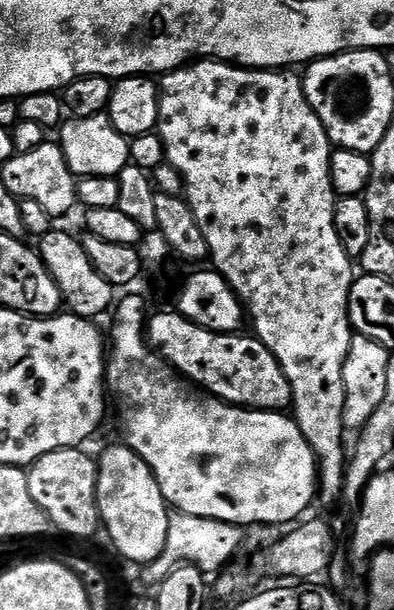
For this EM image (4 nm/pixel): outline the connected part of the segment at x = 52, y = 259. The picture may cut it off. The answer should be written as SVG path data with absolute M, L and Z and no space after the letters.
M53 228L49 234L39 235L38 242L40 242L40 246L38 245L40 259L46 264L50 276L54 276L63 305L71 313L80 318L96 320L99 319L99 314L104 314L107 310L109 313L113 309L114 287L108 283L106 276L102 276L102 272L98 272L98 268L94 268L79 237L75 238L68 230Z

